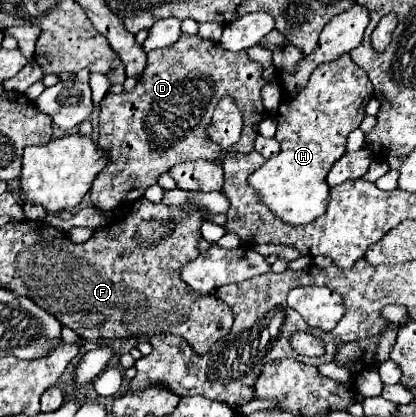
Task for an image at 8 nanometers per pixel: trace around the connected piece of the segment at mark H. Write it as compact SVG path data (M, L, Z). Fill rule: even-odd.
M344 53L334 61L320 63L296 99L280 105L276 131L280 153L248 177L260 203L280 221L288 225L306 225L326 213L330 201L326 175L332 163L344 155L348 133L358 129L366 117L364 107L370 97L372 83L366 71L356 67L350 55Z

